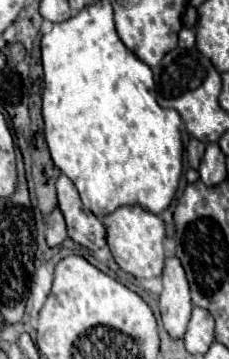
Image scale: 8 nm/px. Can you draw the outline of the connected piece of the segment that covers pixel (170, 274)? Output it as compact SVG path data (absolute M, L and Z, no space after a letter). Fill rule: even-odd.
M177 257L165 261L163 293L159 307L165 331L171 335L171 339L183 339L193 307L189 297L189 283Z

